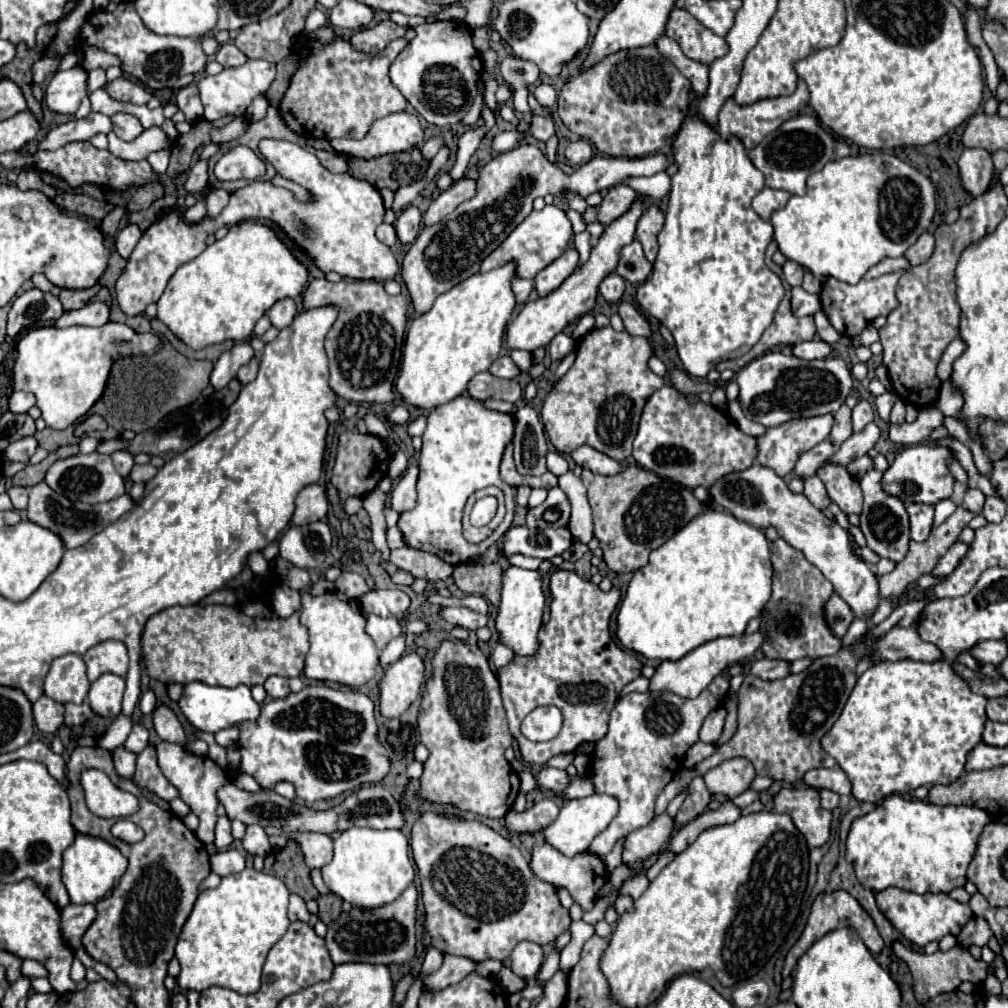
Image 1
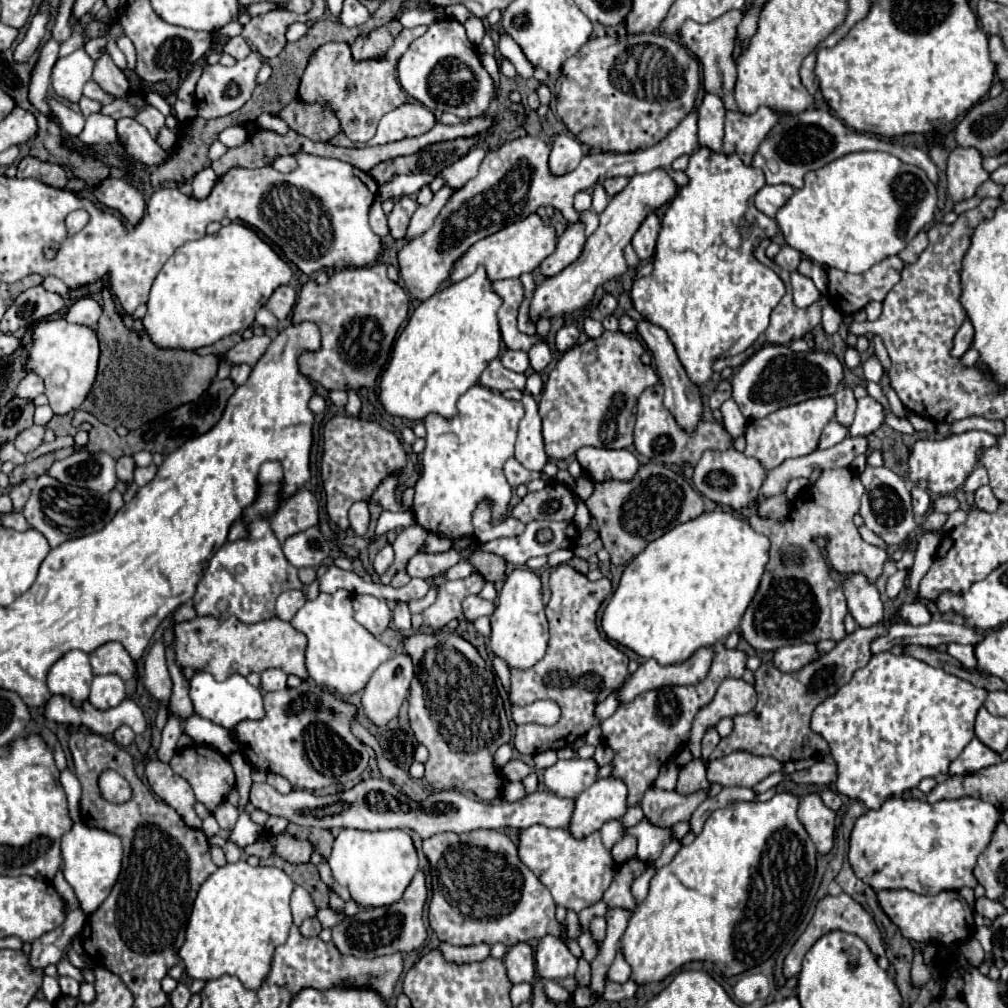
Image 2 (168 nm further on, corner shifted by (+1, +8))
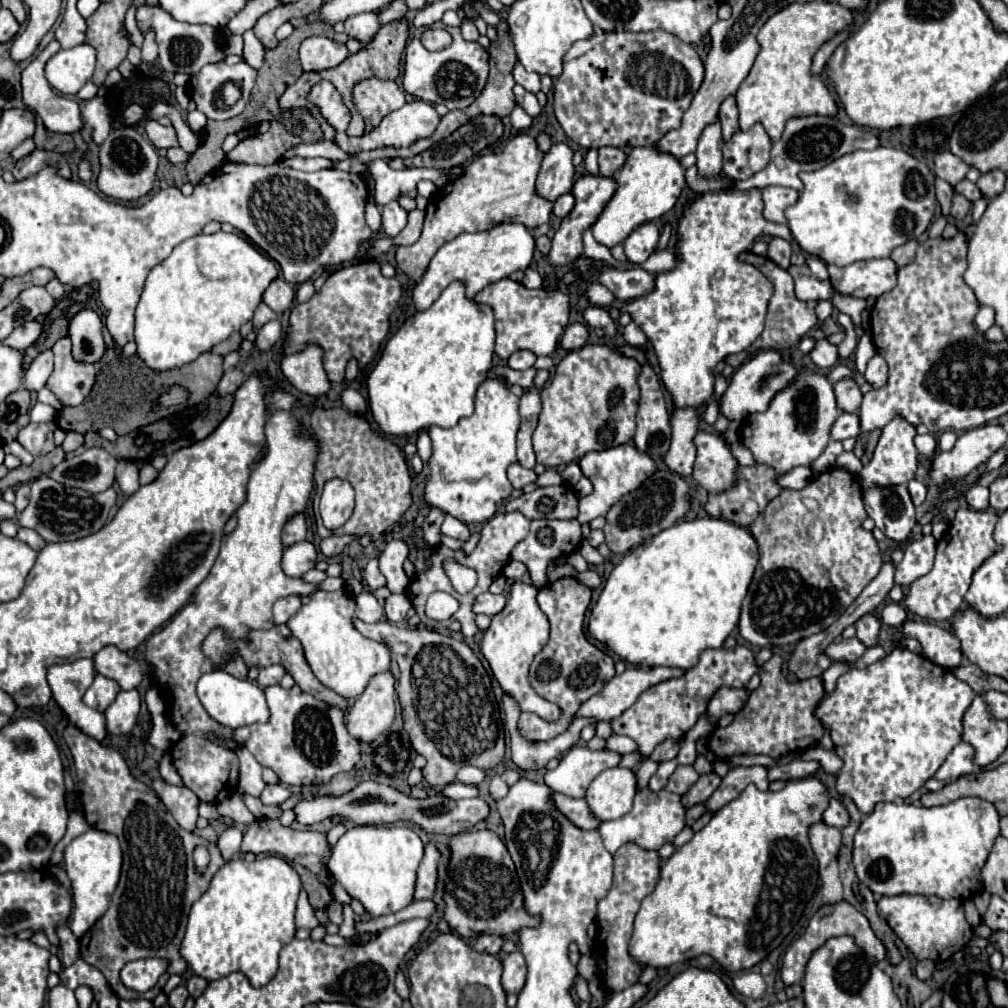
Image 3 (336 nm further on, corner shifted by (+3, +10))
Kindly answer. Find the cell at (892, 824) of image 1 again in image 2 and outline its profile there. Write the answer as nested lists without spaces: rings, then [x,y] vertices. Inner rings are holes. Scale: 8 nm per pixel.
[[[963,797],[955,801],[925,803],[919,799],[887,799],[877,811],[861,815],[851,831],[849,841],[849,863],[855,875],[873,889],[909,889],[919,895],[937,895],[941,891],[959,891],[963,887],[977,885],[973,867],[977,857],[989,845],[991,835],[1001,821],[1001,813],[987,801]]]

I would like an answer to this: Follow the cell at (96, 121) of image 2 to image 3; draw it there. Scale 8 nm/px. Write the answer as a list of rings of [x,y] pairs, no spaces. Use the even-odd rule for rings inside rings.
[[[51,41],[51,43],[39,53],[39,57],[35,57],[35,59],[25,67],[23,77],[21,77],[21,83],[23,83],[23,103],[43,119],[43,123],[45,123],[45,127],[47,127],[49,131],[55,131],[55,133],[79,133],[79,131],[85,127],[85,123],[83,123],[81,115],[79,115],[77,101],[53,93],[51,85],[47,83],[47,79],[45,79],[45,75],[43,75],[45,63],[47,63],[59,49],[61,49],[61,45],[59,45],[57,41]]]

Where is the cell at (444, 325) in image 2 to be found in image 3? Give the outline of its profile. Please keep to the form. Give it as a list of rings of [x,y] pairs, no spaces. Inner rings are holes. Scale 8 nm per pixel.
[[[451,283],[441,297],[425,311],[417,311],[409,317],[401,329],[387,341],[381,359],[367,379],[369,389],[369,409],[373,419],[379,423],[385,435],[417,435],[429,425],[453,427],[459,419],[473,413],[473,395],[481,381],[487,379],[487,373],[493,365],[495,349],[495,329],[493,329],[493,311],[483,309],[475,299],[467,297],[465,283]]]

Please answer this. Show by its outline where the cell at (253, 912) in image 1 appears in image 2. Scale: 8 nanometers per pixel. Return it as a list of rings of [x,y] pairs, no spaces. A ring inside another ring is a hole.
[[[246,860],[237,863],[227,863],[225,867],[219,867],[211,877],[201,885],[199,895],[193,903],[193,911],[187,923],[187,937],[179,951],[179,957],[185,963],[187,975],[193,979],[219,979],[221,975],[235,975],[247,989],[259,989],[265,977],[271,971],[273,951],[287,941],[289,929],[293,925],[291,921],[291,909],[289,909],[289,897],[295,889],[295,883],[291,877],[277,867],[251,867]]]

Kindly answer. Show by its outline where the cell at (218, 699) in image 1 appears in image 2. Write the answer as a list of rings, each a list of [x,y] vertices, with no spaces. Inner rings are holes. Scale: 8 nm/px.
[[[197,671],[195,677],[191,679],[191,701],[195,707],[195,713],[203,719],[209,719],[225,729],[233,729],[237,723],[245,719],[263,719],[265,709],[263,709],[263,697],[257,687],[253,687],[243,675],[231,675],[225,681],[217,681],[211,673],[207,671]]]

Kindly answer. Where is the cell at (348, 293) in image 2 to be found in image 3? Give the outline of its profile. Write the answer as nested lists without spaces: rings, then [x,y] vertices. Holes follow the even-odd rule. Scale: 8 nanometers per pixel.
[[[371,259],[345,265],[331,273],[321,291],[307,303],[297,303],[291,309],[285,335],[285,355],[317,345],[323,349],[323,369],[329,381],[343,383],[343,373],[349,359],[357,359],[359,369],[365,369],[375,359],[383,339],[389,333],[389,315],[395,311],[399,299],[399,281],[383,277],[379,261]]]

